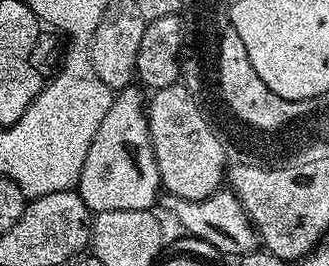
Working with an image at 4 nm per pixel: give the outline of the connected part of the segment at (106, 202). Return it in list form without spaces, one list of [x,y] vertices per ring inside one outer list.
[[[131,84],[115,93],[114,103],[108,108],[108,116],[104,116],[96,136],[92,136],[88,156],[84,156],[84,168],[80,168],[76,189],[86,207],[94,214],[155,209],[154,201],[162,190],[162,177],[150,139],[146,119],[147,103],[141,92],[137,85]]]

